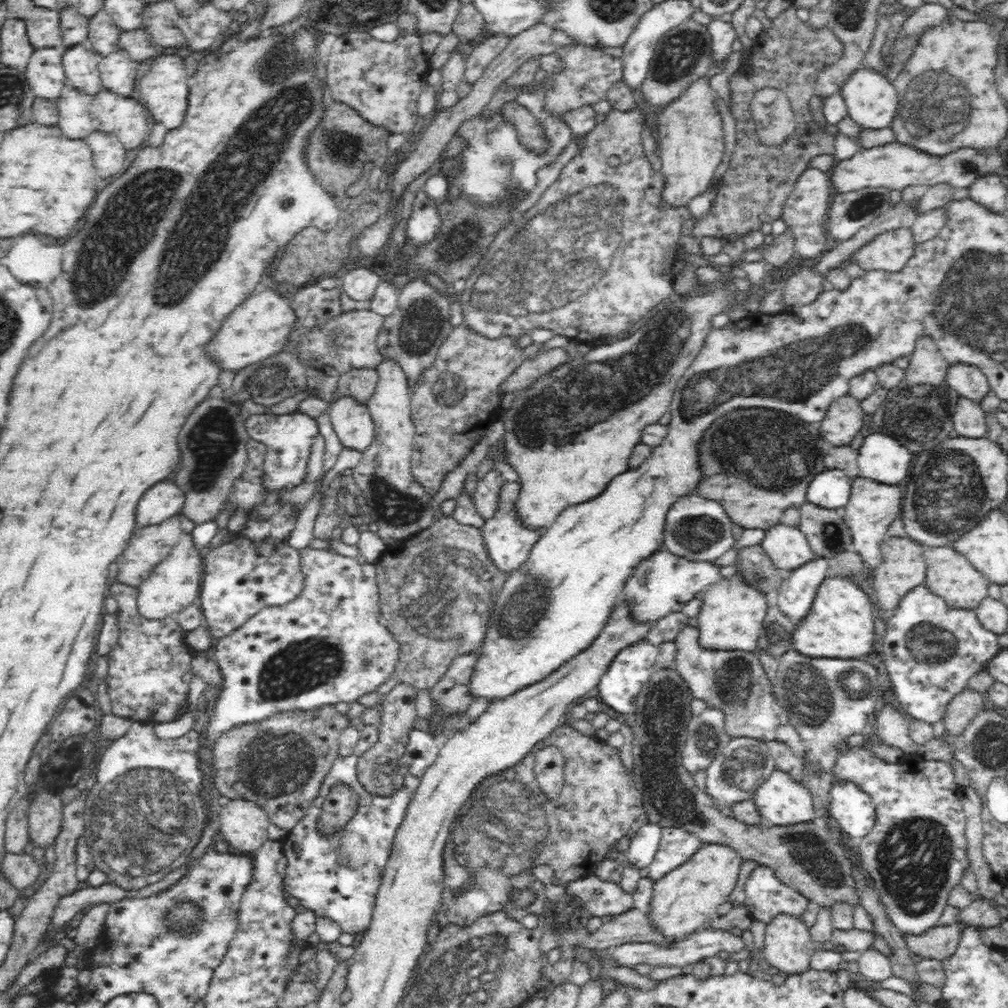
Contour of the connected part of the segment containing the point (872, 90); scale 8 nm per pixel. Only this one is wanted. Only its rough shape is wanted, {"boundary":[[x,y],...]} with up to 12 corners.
{"boundary":[[861,67],[844,84],[850,118],[888,128],[897,90],[878,70]]}

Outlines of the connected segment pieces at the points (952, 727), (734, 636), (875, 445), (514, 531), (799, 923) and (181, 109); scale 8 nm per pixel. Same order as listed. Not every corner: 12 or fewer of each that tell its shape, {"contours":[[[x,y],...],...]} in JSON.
{"contours":[[[974,689],[952,698],[943,718],[953,736],[982,712],[984,696]],[[742,574],[704,590],[701,646],[756,652],[767,594]],[[884,434],[860,446],[860,476],[898,484],[910,452]],[[507,482],[499,512],[481,528],[490,557],[521,566],[544,529],[523,522],[522,483]],[[776,913],[764,956],[786,975],[811,968],[818,948],[801,916]],[[158,56],[138,101],[168,130],[188,110],[184,62]]]}

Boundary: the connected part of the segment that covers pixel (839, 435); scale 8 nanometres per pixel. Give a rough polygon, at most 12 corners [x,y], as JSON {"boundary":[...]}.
{"boundary":[[850,394],[830,406],[820,432],[844,446],[862,428],[861,401]]}

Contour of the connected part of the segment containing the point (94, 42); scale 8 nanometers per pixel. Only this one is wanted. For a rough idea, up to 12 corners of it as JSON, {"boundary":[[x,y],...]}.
{"boundary":[[106,11],[90,17],[88,46],[102,57],[119,48],[123,30]]}

